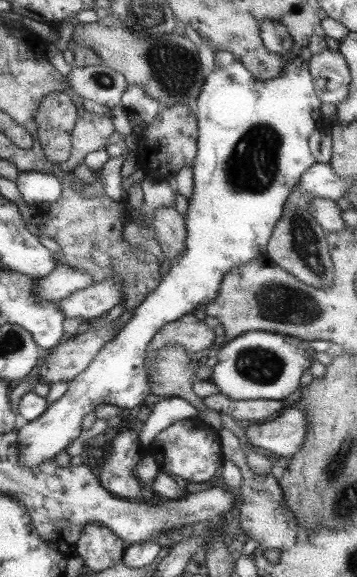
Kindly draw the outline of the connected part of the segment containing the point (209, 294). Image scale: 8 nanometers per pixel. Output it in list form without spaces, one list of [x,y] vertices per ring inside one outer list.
[[[216,50],[214,68],[206,72],[196,97],[196,156],[193,163],[193,195],[188,200],[185,213],[185,246],[181,256],[170,263],[170,268],[159,281],[157,288],[134,308],[133,316],[118,330],[118,334],[101,348],[91,364],[68,381],[65,393],[46,407],[37,419],[25,422],[16,431],[18,462],[23,467],[35,467],[59,455],[79,437],[82,417],[101,404],[131,409],[140,405],[150,393],[143,361],[153,334],[167,322],[180,319],[194,309],[203,307],[217,297],[218,285],[227,272],[265,256],[266,246],[275,223],[281,218],[283,206],[300,175],[315,163],[307,148],[309,135],[319,127],[321,112],[308,62],[294,57],[284,67],[282,74],[261,81],[245,69],[239,60],[227,51]]]

